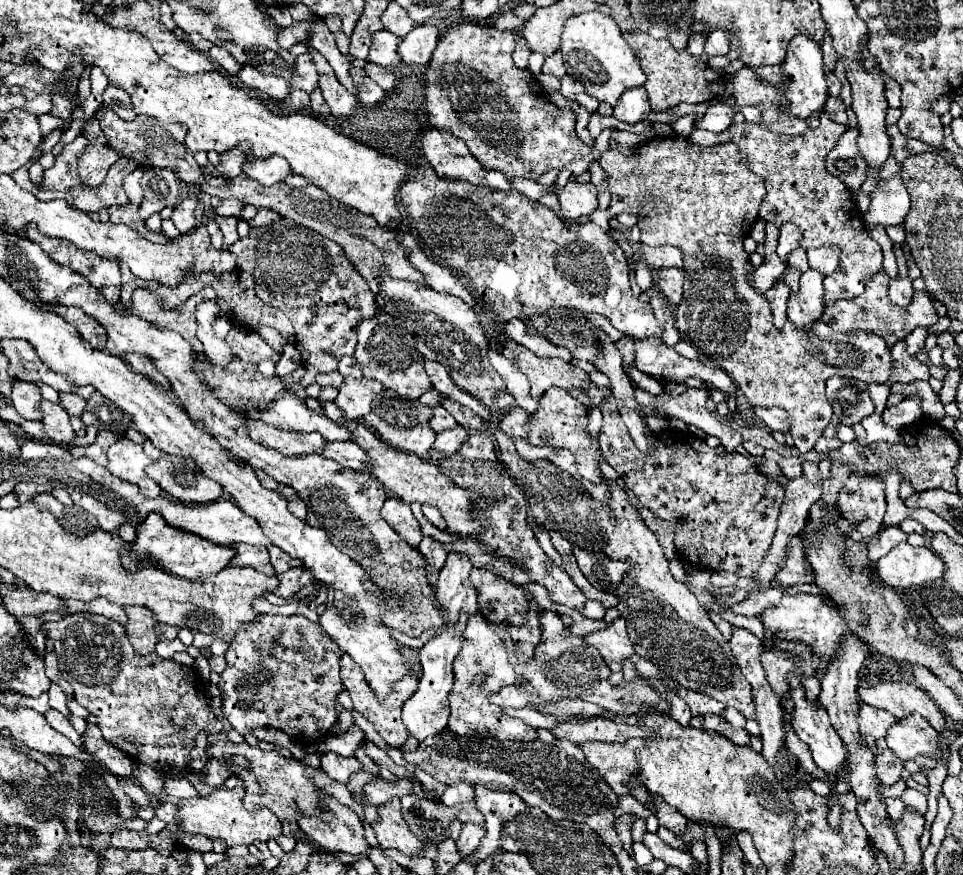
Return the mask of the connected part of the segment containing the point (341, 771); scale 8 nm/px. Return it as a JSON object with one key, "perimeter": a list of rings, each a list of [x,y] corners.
{"perimeter":[[[324,753],[322,755],[322,769],[336,781],[348,783],[348,779],[362,769],[356,757],[342,757],[338,753]]]}

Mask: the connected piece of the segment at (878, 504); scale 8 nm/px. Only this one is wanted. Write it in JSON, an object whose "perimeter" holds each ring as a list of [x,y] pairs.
{"perimeter":[[[850,475],[840,489],[838,507],[842,517],[862,535],[862,543],[868,545],[878,537],[886,513],[882,479]]]}

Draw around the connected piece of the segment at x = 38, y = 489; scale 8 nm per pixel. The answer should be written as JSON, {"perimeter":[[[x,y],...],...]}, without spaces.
{"perimeter":[[[20,483],[16,487],[16,493],[20,497],[20,503],[32,499],[36,493],[52,493],[50,487],[44,487],[44,485],[36,485],[36,483]]]}

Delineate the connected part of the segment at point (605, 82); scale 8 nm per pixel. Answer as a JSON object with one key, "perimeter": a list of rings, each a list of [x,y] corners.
{"perimeter":[[[582,13],[564,23],[562,45],[560,45],[566,73],[578,79],[588,95],[604,101],[608,105],[616,105],[620,95],[630,87],[640,87],[646,81],[644,71],[630,45],[622,39],[620,27],[614,23],[610,15],[604,13]]]}

